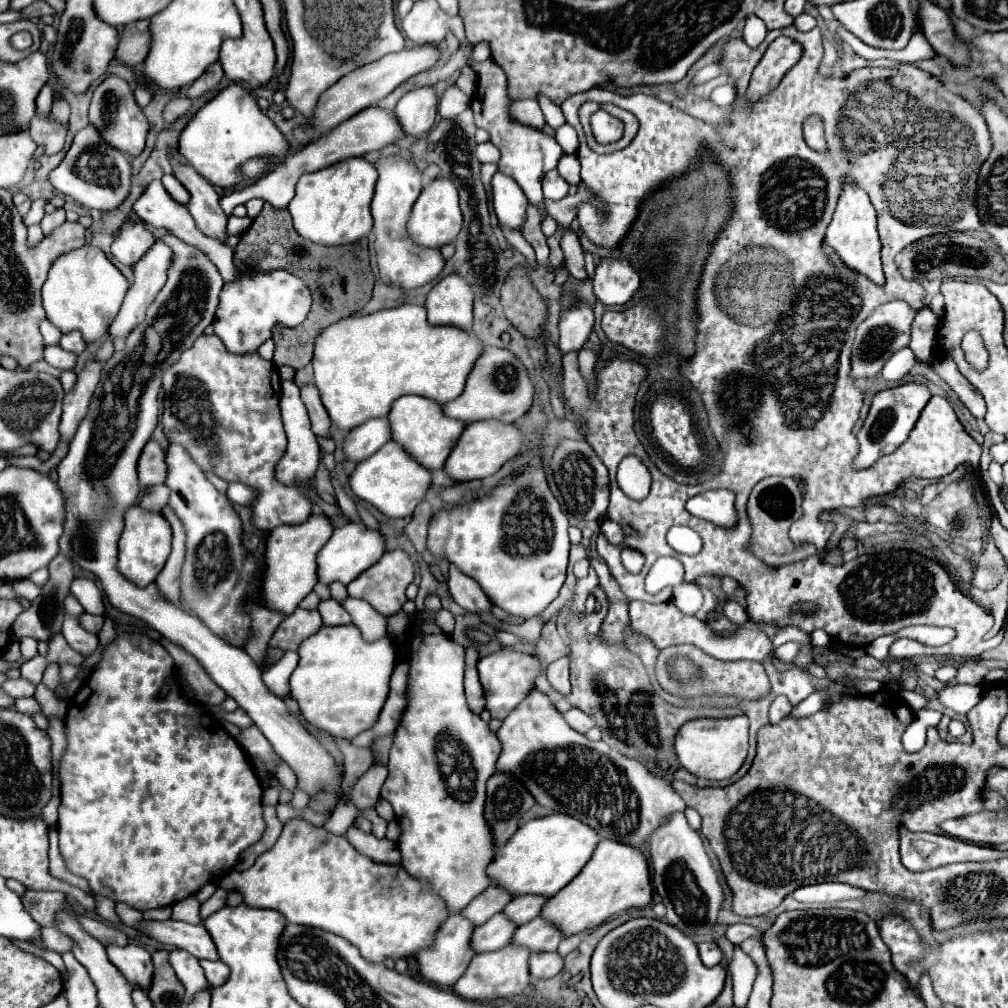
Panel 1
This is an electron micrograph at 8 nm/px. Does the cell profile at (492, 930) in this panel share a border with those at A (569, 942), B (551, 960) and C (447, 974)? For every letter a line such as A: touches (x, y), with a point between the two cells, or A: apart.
A: apart
B: apart
C: touches (471, 941)

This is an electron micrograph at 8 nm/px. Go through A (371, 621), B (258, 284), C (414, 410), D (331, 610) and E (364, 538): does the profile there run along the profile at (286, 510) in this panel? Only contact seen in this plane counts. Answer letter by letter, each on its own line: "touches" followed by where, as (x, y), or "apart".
A: apart
B: touches (230, 352)
C: apart
D: apart
E: apart

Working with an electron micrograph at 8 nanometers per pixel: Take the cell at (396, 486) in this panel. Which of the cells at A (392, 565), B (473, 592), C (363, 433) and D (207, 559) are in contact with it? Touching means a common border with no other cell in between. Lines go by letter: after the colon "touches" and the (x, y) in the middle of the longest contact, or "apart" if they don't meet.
A: apart
B: apart
C: touches (375, 452)
D: apart

